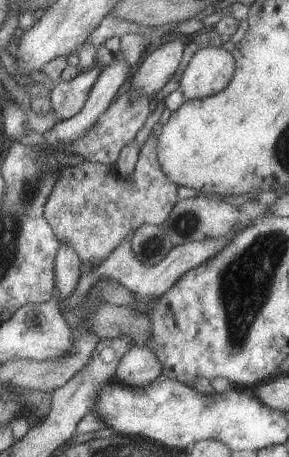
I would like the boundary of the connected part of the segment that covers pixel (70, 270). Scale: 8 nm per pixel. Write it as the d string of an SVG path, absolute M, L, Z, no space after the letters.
M59 243L58 250L54 255L53 275L58 288L60 298L70 296L74 290L78 272L78 255L72 247L66 243Z

